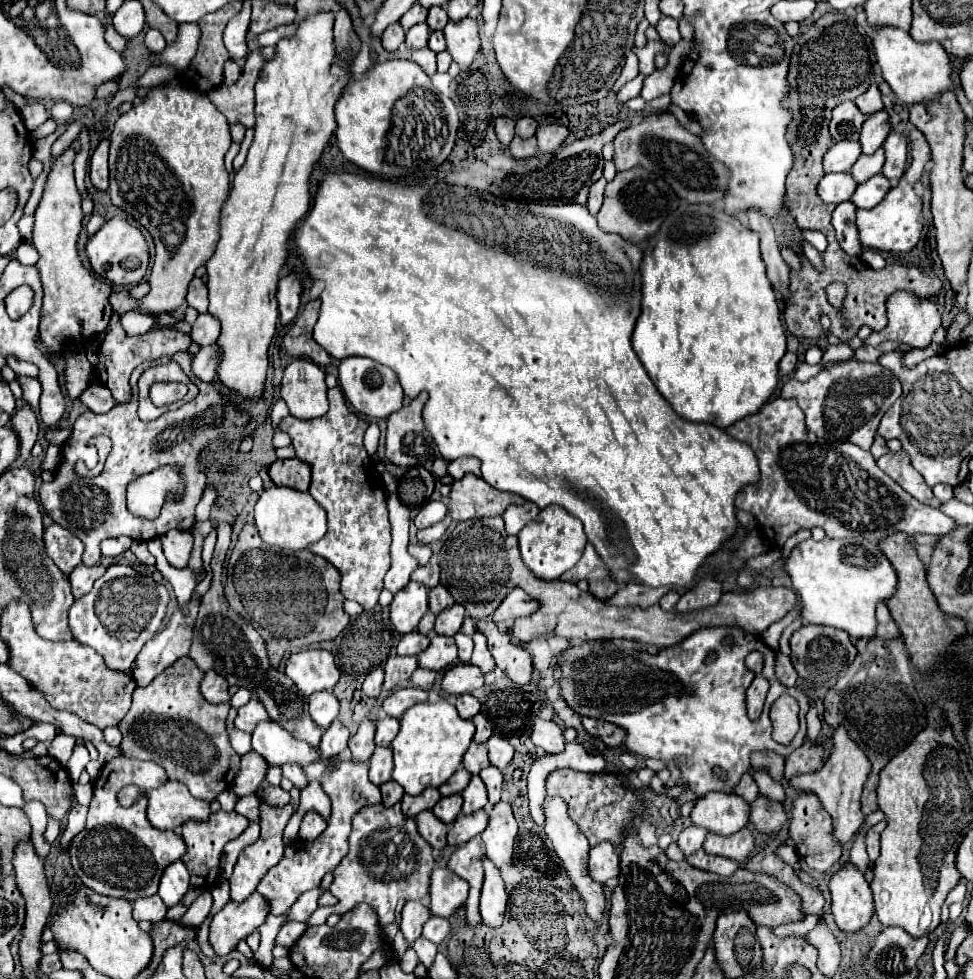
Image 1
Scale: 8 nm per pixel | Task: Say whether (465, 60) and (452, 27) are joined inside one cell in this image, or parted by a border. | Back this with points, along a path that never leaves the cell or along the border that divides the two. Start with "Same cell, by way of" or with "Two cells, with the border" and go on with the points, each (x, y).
Same cell, by way of (453, 44)

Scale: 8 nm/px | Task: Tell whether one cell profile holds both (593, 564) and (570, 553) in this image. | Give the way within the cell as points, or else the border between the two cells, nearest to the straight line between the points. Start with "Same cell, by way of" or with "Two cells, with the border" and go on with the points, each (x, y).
Two cells, with the border (561, 579), (570, 568), (573, 568), (578, 563), (578, 560), (580, 560), (584, 553), (584, 548), (587, 546), (587, 542)

